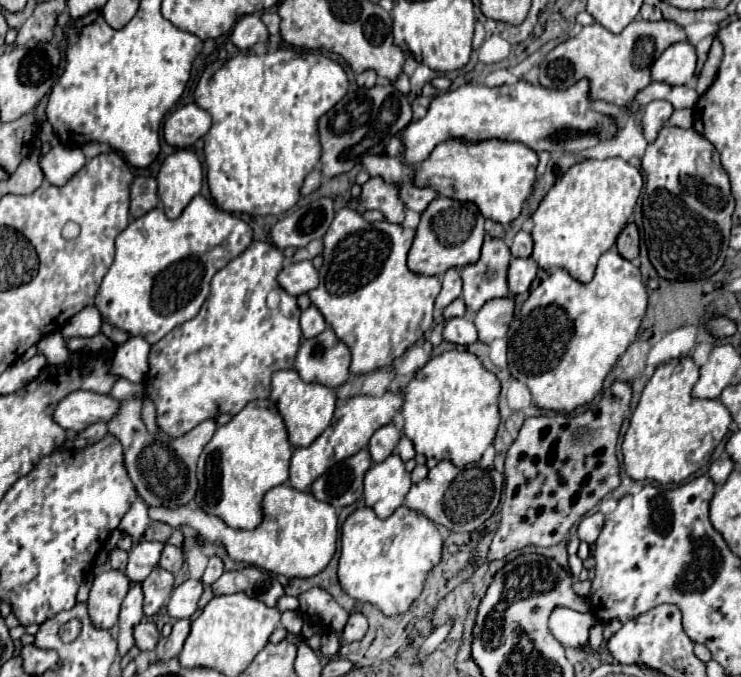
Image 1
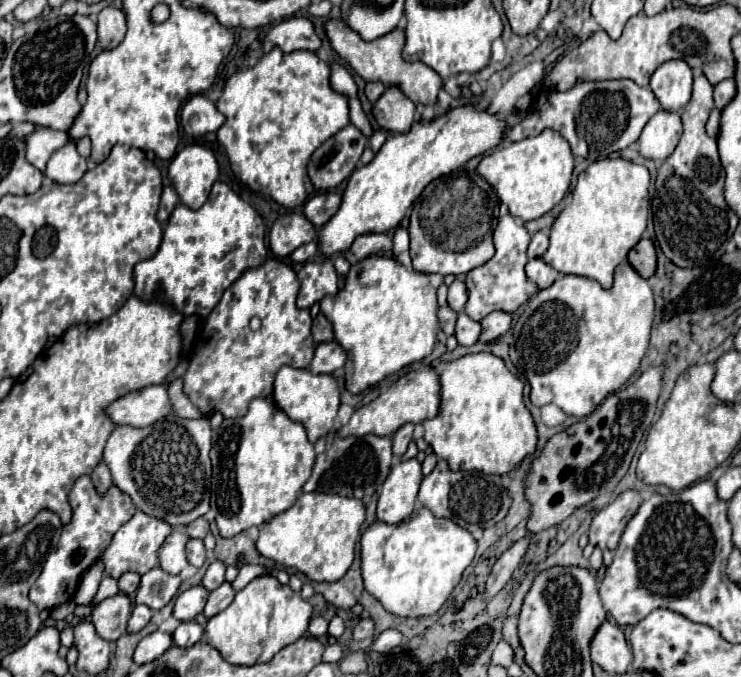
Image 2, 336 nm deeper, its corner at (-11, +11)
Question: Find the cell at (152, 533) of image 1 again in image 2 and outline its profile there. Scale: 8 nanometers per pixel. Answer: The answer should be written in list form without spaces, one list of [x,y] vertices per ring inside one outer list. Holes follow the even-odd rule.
[[[196,518],[192,524],[186,526],[188,538],[204,538],[208,534],[208,522],[204,518]]]

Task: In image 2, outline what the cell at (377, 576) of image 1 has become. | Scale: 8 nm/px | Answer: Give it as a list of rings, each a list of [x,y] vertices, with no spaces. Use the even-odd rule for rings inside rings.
[[[428,508],[414,510],[410,518],[406,518],[400,524],[386,524],[386,522],[374,522],[370,524],[362,538],[360,538],[360,566],[362,566],[362,578],[364,588],[382,602],[382,606],[396,614],[396,616],[428,616],[436,614],[446,598],[452,594],[454,586],[458,584],[462,572],[472,562],[476,552],[476,540],[472,534],[464,528],[460,528],[456,522],[446,518],[436,518]]]

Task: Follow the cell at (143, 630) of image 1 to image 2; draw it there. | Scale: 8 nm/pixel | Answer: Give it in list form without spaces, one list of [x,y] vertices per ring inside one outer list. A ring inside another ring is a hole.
[[[180,622],[180,626],[174,630],[172,634],[172,640],[176,646],[180,648],[186,648],[186,646],[192,646],[196,644],[200,638],[202,638],[202,626],[198,626],[196,622]]]

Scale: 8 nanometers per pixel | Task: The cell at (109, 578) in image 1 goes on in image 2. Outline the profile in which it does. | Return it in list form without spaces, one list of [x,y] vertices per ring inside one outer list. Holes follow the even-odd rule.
[[[118,592],[116,596],[110,596],[102,600],[94,612],[92,612],[92,624],[96,628],[96,634],[104,640],[116,642],[126,632],[126,622],[130,618],[132,604],[128,594]]]

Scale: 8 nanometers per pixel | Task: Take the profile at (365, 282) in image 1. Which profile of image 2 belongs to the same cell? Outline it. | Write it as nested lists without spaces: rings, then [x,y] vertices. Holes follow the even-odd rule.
[[[384,254],[364,258],[358,264],[350,266],[350,272],[344,276],[344,286],[338,290],[338,294],[324,296],[320,300],[320,310],[332,322],[336,342],[346,350],[346,388],[352,394],[376,386],[386,376],[402,370],[412,362],[424,360],[426,356],[430,356],[436,342],[438,302],[436,288],[430,284],[428,274],[408,270],[402,262]]]

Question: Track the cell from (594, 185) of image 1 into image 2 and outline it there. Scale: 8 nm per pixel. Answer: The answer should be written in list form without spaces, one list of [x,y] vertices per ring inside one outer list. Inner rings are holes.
[[[600,158],[578,174],[578,182],[572,190],[572,202],[558,214],[550,230],[550,248],[544,254],[544,262],[562,274],[576,274],[598,280],[604,288],[612,286],[614,268],[626,258],[628,250],[642,238],[648,218],[648,168],[624,158]]]

